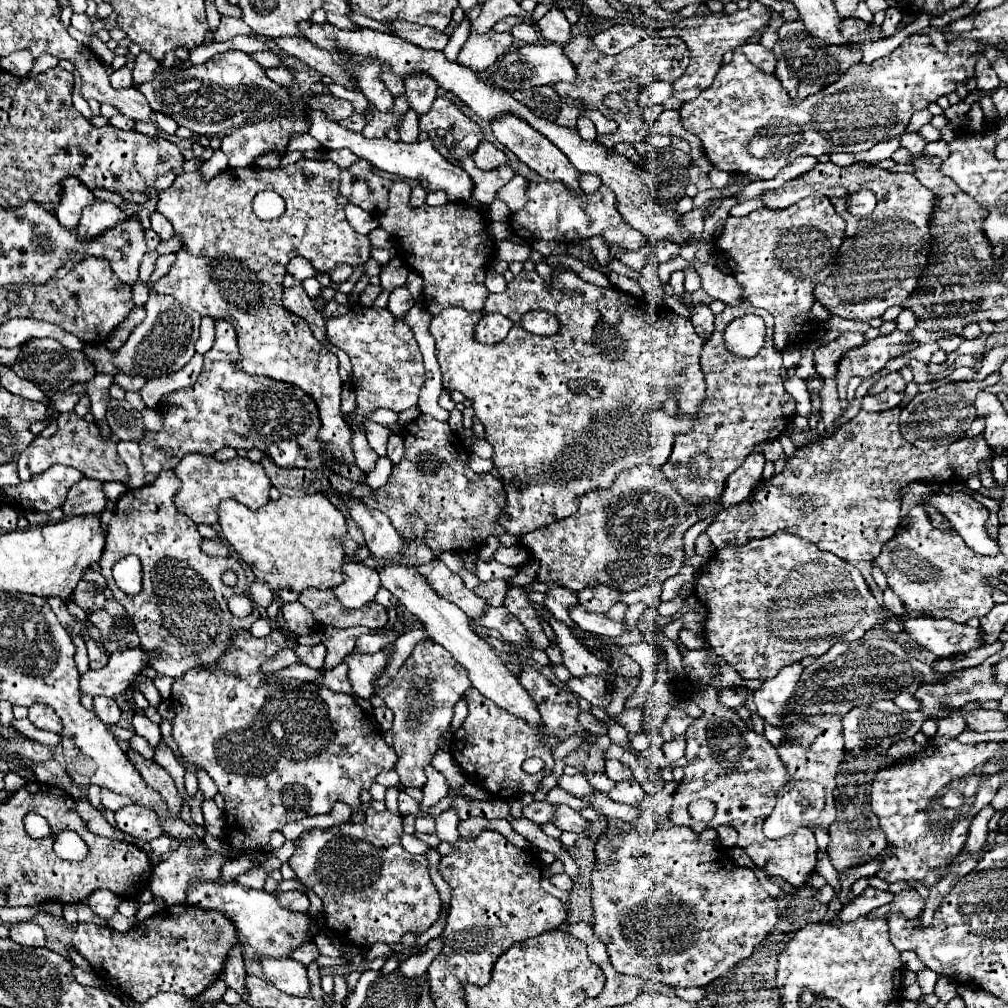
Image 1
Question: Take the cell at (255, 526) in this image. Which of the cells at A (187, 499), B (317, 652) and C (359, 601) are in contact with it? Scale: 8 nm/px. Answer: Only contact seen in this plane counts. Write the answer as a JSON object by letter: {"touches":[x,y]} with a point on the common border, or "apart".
{"A":{"touches":[240,503]},"B":"apart","C":{"touches":[344,573]}}

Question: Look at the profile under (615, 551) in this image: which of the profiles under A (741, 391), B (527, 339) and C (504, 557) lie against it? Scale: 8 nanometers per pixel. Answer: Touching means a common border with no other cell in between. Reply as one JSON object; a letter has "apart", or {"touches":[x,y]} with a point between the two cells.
{"A":{"touches":[680,494]},"B":{"touches":[578,502]},"C":{"touches":[527,548]}}

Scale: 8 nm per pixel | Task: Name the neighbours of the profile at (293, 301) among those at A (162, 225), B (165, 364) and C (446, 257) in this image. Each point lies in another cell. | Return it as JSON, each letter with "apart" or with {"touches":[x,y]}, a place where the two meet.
{"A":"apart","B":"apart","C":"apart"}

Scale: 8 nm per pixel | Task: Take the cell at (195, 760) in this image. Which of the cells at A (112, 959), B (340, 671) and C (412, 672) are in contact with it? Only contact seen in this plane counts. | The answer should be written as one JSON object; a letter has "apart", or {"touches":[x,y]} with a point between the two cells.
{"A":{"touches":[175,905]},"B":{"touches":[334,690]},"C":{"touches":[395,757]}}

